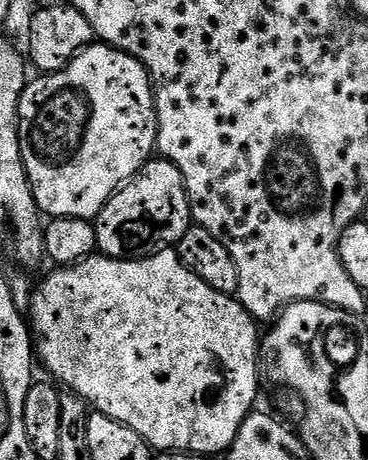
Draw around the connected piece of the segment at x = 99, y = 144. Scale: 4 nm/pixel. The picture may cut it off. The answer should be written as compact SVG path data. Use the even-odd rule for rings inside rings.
M92 43L60 71L35 78L20 99L18 130L24 167L38 208L50 219L71 217L93 222L110 198L140 172L155 152L158 110L154 107L150 74L132 55L111 45Z

